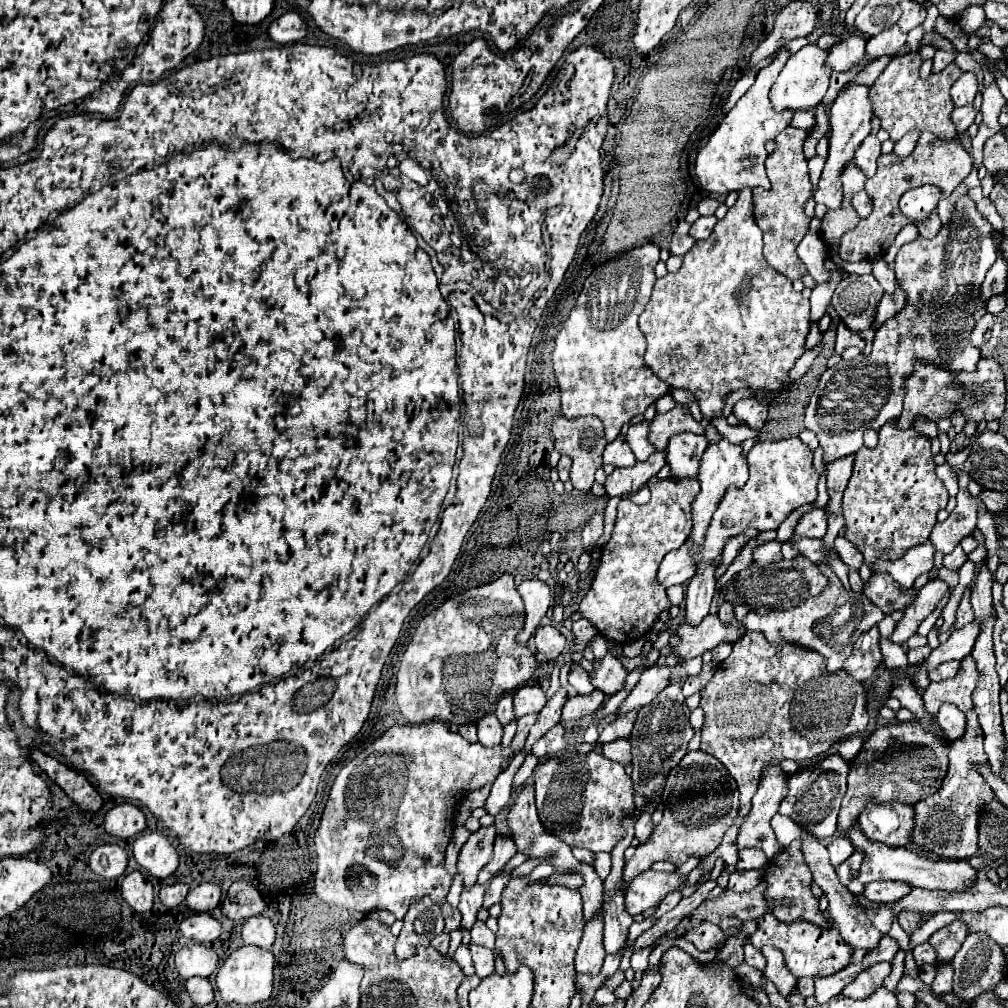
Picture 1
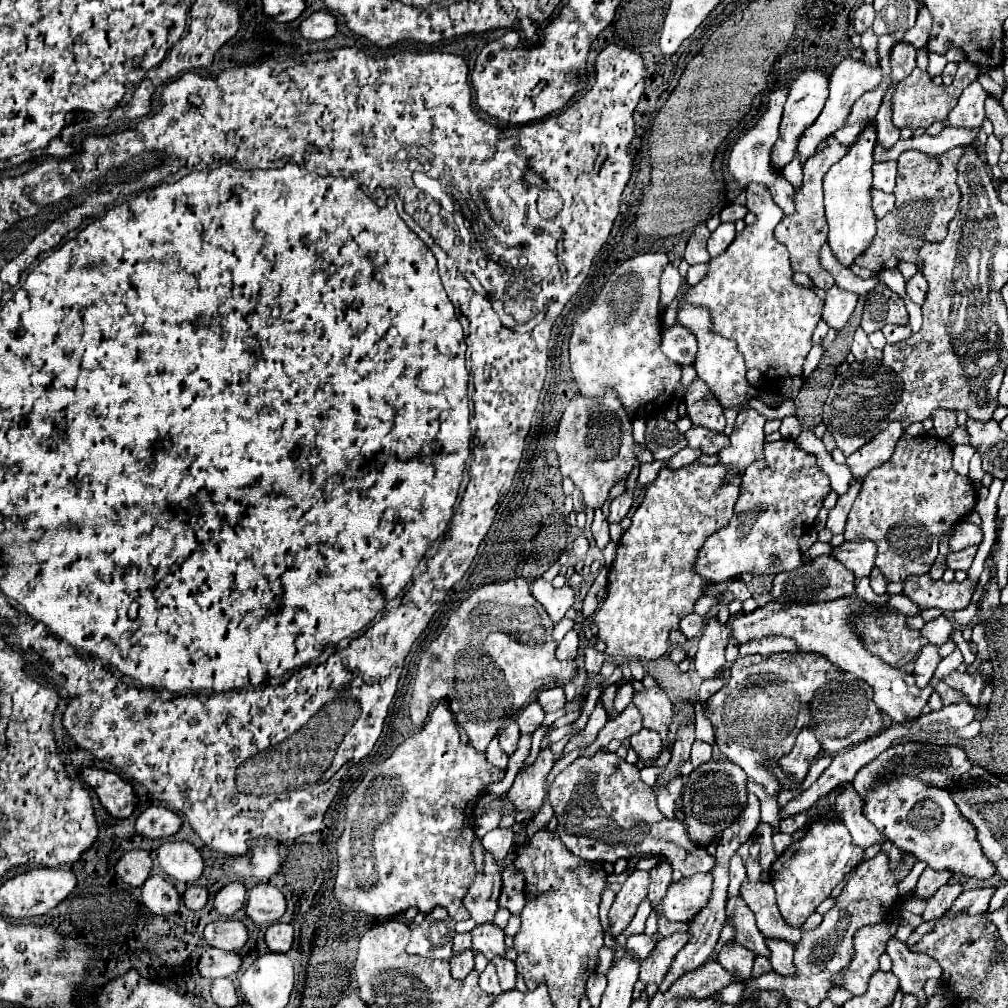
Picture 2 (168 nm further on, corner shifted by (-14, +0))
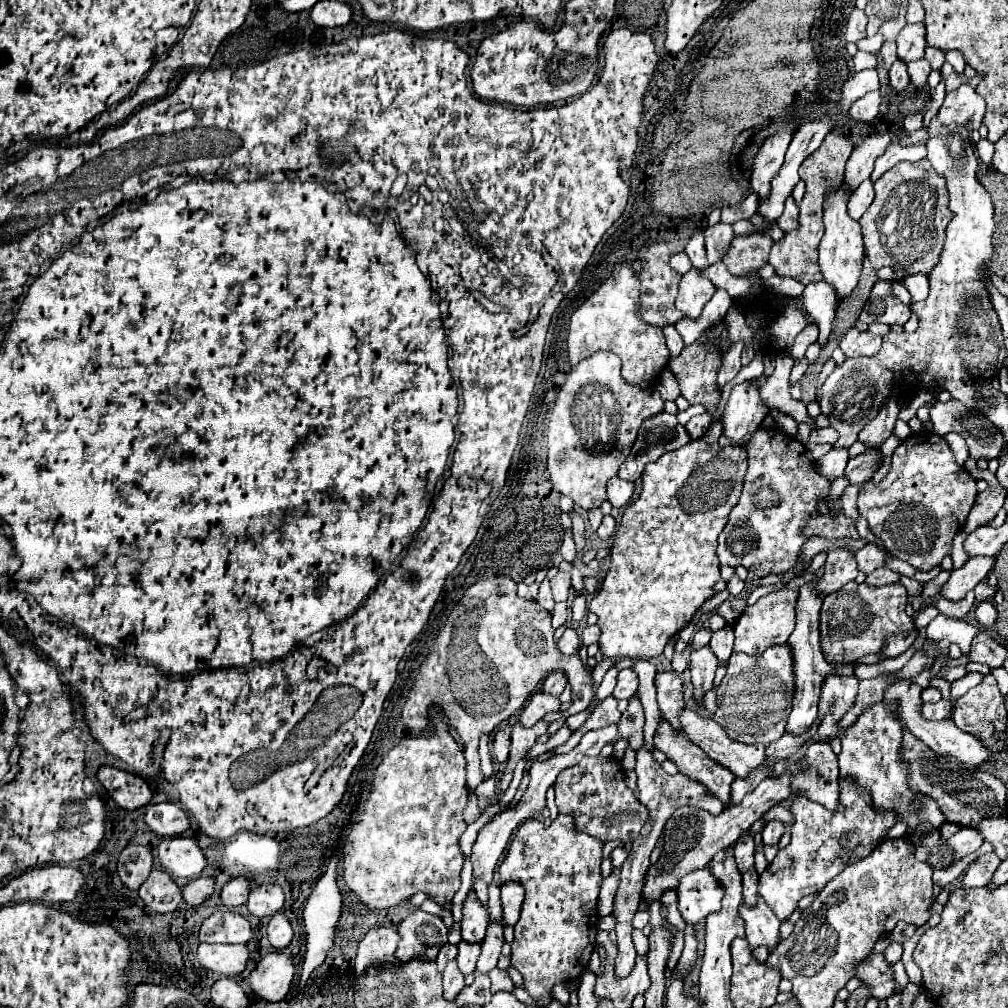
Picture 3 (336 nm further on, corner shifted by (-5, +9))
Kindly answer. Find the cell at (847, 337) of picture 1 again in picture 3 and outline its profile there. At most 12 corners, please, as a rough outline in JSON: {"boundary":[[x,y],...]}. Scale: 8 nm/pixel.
{"boundary":[[851,328],[843,340],[845,356],[873,356],[879,338]]}

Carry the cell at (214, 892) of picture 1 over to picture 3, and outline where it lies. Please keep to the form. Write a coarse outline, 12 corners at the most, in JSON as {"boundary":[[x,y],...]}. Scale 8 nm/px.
{"boundary":[[233,878],[223,886],[221,902],[239,906],[247,902],[249,882]]}

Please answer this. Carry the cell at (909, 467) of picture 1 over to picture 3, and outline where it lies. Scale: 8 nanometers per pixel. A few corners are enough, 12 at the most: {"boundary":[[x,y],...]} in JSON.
{"boundary":[[931,430],[907,436],[857,506],[885,548],[929,572],[975,502]]}

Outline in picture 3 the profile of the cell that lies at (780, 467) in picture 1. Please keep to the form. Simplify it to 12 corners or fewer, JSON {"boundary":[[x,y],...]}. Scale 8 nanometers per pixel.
{"boundary":[[797,438],[745,442],[721,564],[787,572],[809,536],[859,538]]}

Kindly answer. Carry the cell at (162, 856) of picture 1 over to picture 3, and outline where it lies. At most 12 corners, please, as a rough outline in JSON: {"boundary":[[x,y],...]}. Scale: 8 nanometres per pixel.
{"boundary":[[189,836],[163,838],[157,856],[165,872],[195,880],[205,856]]}

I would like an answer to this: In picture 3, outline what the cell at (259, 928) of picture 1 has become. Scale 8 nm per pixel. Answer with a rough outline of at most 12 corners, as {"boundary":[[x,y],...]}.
{"boundary":[[281,912],[269,920],[267,938],[277,950],[291,942],[293,930]]}

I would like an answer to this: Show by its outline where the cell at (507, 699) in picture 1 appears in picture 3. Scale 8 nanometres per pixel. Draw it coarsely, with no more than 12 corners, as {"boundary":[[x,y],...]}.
{"boundary":[[545,692],[529,696],[517,722],[531,728],[543,714],[559,710],[559,698]]}

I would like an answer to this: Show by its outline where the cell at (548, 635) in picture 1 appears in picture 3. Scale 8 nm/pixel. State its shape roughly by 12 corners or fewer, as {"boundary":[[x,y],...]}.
{"boundary":[[567,628],[557,642],[565,656],[577,654],[581,648],[577,632]]}

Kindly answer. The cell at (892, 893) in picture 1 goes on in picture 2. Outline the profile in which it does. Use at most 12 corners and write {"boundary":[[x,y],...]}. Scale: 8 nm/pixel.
{"boundary":[[930,867],[918,879],[916,895],[932,897],[948,883],[950,869],[934,871]]}

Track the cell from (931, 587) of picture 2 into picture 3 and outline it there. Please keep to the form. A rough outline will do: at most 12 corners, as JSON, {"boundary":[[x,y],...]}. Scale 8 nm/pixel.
{"boundary":[[969,558],[953,570],[939,594],[963,600],[975,584],[985,580],[993,558]]}

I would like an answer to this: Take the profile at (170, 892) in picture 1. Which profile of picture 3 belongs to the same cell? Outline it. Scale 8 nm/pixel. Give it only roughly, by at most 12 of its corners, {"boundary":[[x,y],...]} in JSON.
{"boundary":[[213,878],[191,880],[183,886],[183,900],[199,906],[213,894]]}

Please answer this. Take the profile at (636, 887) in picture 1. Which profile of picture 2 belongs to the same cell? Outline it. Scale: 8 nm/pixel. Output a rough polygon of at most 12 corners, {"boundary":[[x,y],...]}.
{"boundary":[[712,875],[668,887],[658,911],[690,923],[710,901]]}

